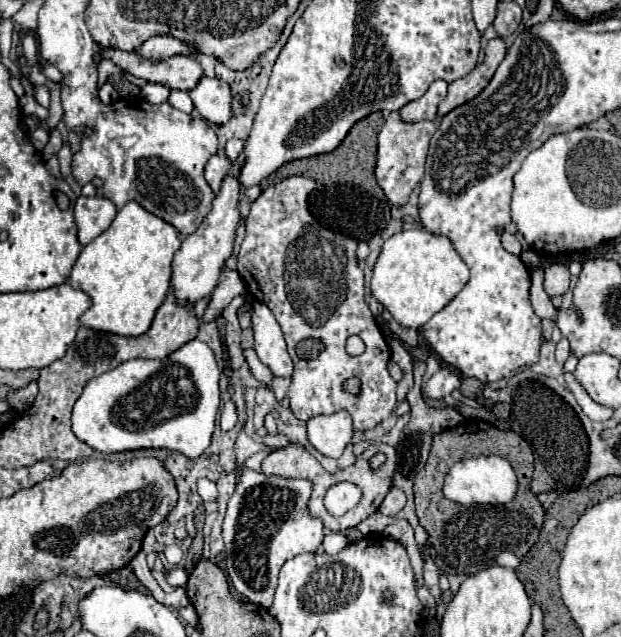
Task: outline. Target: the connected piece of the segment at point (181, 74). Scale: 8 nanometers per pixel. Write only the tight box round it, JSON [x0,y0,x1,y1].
[100,48,202,92]

